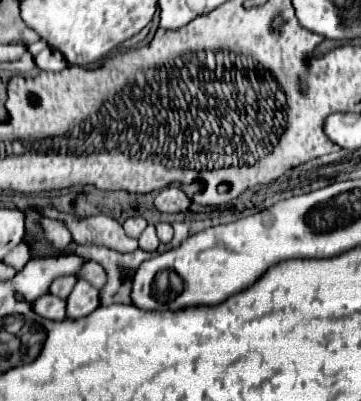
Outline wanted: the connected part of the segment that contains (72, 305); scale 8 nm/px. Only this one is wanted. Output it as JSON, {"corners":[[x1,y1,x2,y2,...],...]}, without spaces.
{"corners":[[78,281,74,291,70,293,70,297,66,299,66,317,70,319,80,319,86,317,88,313,92,313,100,301,98,301,98,289,92,287,86,281]]}

